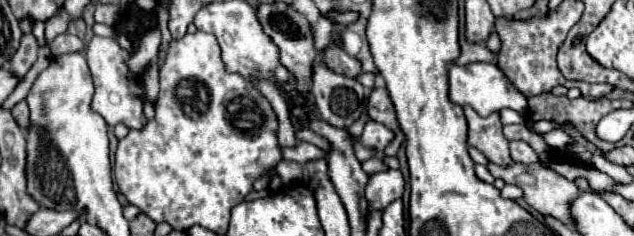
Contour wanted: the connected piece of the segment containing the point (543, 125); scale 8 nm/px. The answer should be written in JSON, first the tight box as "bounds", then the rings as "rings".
{"bounds":[527,118,571,134],"rings":[[[527,118],[527,128],[531,130],[531,132],[535,132],[535,134],[545,134],[545,132],[549,132],[549,130],[553,130],[553,128],[561,128],[561,126],[571,126],[571,124],[559,124],[559,122],[547,122],[547,120],[539,120],[539,122],[535,122],[535,120],[531,120],[531,118]]]}

